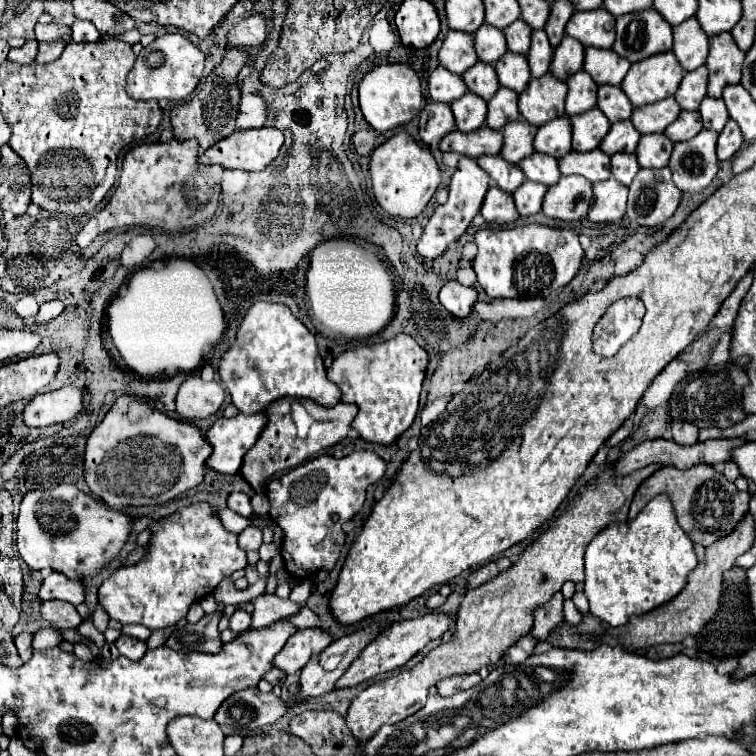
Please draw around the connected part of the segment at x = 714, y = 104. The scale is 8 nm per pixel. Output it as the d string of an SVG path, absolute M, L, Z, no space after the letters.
M706 96L706 98L702 100L700 114L702 114L702 124L704 124L706 130L716 130L716 132L720 132L720 130L726 126L726 122L730 120L730 116L728 116L726 106L722 104L722 100L710 98L710 96Z

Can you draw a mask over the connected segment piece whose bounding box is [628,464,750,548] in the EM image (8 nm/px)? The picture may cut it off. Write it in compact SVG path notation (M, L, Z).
M696 464L694 468L688 468L688 470L666 466L666 468L656 470L638 486L632 506L630 506L628 520L634 520L638 512L644 508L644 502L648 504L660 492L670 496L680 528L690 536L694 544L702 544L706 548L718 542L722 536L728 536L730 532L734 532L734 528L746 518L748 504L750 504L748 492L740 492L732 482L724 478L724 474L718 474L708 464Z

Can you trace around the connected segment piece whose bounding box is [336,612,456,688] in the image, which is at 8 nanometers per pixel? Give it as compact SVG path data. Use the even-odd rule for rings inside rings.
M426 612L420 618L414 620L402 620L396 624L390 624L376 640L372 640L360 656L350 664L350 668L344 672L344 676L336 682L336 688L346 688L346 686L356 686L368 678L374 678L376 674L390 672L394 668L404 666L412 656L416 656L428 642L442 638L448 630L454 630L456 626L456 614L448 612Z

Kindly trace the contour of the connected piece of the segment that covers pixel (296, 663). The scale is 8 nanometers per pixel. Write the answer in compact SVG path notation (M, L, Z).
M318 628L298 630L288 638L282 652L278 652L278 656L274 658L274 666L284 670L286 674L294 674L306 666L312 654L320 654L332 640L334 638L330 634Z

